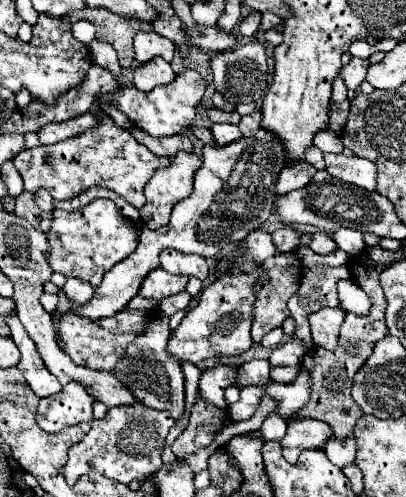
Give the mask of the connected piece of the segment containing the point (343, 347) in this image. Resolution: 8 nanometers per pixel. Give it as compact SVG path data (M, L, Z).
M361 253L361 257L349 257L347 263L349 263L351 279L357 281L357 285L361 285L361 289L365 289L365 293L369 295L371 311L363 317L349 313L349 311L345 313L345 321L339 329L337 349L325 351L323 347L313 347L305 353L301 365L311 375L311 395L309 395L309 405L305 405L305 409L301 409L297 413L297 417L311 417L311 419L319 419L319 421L327 423L333 429L335 437L351 437L353 435L353 427L355 427L357 419L363 415L361 409L357 407L357 403L353 403L353 399L351 399L353 377L355 377L357 369L361 369L361 365L373 353L375 343L389 333L387 325L385 325L387 301L385 301L383 289L379 285L379 273L389 265L373 265L373 259L365 257L365 253Z

